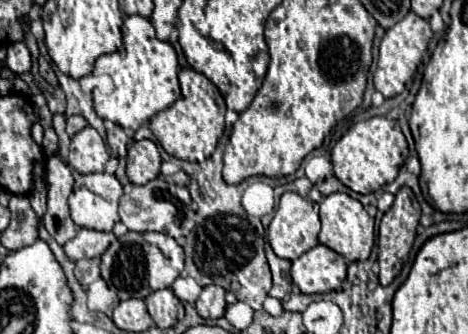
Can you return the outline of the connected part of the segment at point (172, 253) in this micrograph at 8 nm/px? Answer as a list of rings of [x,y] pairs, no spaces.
[[[127,231],[119,243],[111,245],[101,257],[101,275],[119,295],[119,299],[139,297],[145,299],[151,291],[167,289],[183,271],[183,249],[165,233],[135,233]]]

